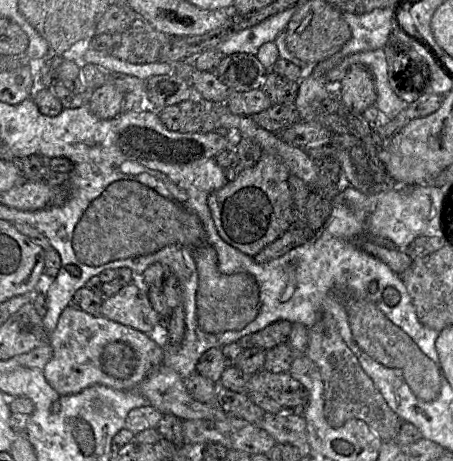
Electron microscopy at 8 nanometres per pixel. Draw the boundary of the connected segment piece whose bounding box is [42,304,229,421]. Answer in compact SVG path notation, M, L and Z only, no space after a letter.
M72 304L68 305L61 313L58 324L55 330L49 335L49 345L52 347L52 357L42 369L45 379L48 384L60 395L73 395L81 392L83 389L92 385L105 385L118 390L136 390L143 395L150 403L151 406L159 410L162 414L171 414L178 417L180 420L224 420L229 414L224 412L220 407L214 404L204 404L194 400L185 388L185 380L173 369L167 368L162 364L163 347L160 346L148 334L140 332L136 329L127 327L120 323L111 321L102 315L93 316L88 314Z

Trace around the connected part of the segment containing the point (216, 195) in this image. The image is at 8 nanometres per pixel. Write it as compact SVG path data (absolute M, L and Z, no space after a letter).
M263 152L255 166L211 192L207 204L220 238L233 248L254 257L277 240L292 225L293 199L289 189L290 171L275 155Z

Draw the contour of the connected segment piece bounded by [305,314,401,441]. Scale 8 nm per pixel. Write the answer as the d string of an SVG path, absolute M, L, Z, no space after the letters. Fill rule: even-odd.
M325 314L308 328L308 346L305 353L318 367L324 384L324 416L334 427L351 419L364 421L382 441L394 441L399 416L389 407L371 378L362 369L357 357L342 339L334 318Z

